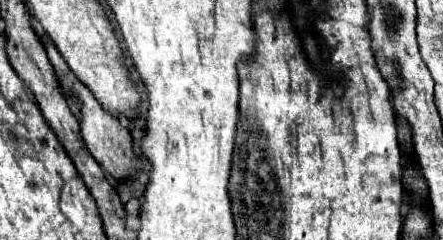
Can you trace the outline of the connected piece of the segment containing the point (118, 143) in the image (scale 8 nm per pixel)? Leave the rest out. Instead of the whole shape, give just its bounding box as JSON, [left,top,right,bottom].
[39,34,141,178]

